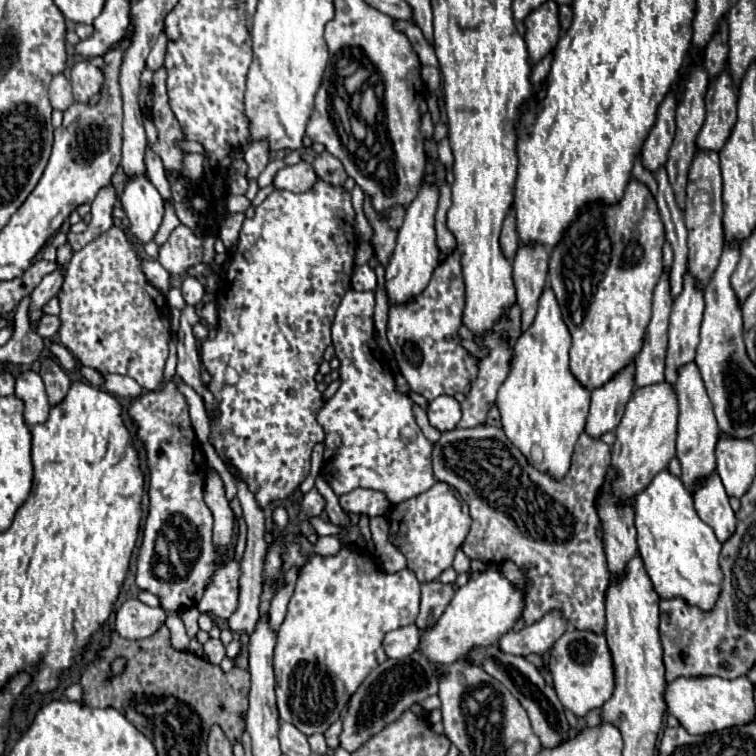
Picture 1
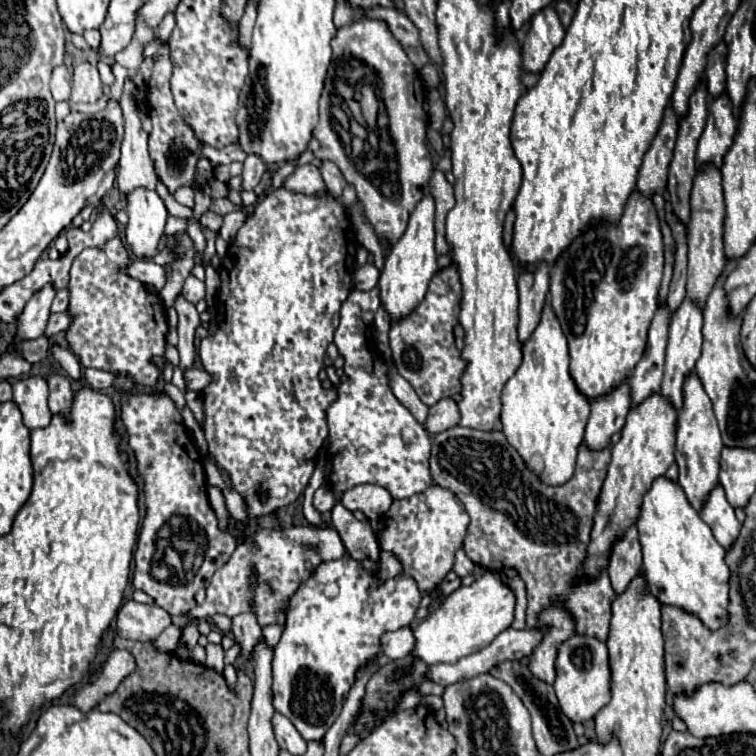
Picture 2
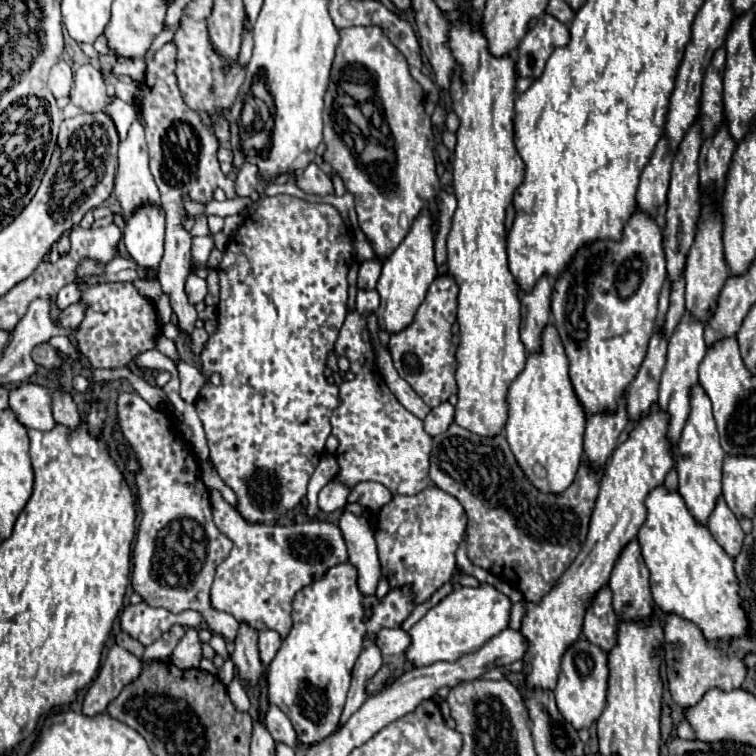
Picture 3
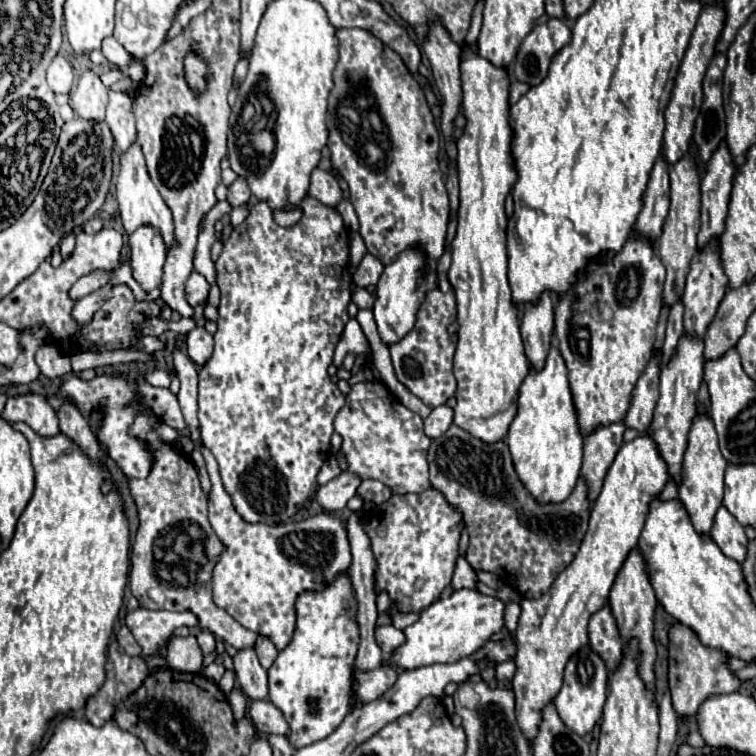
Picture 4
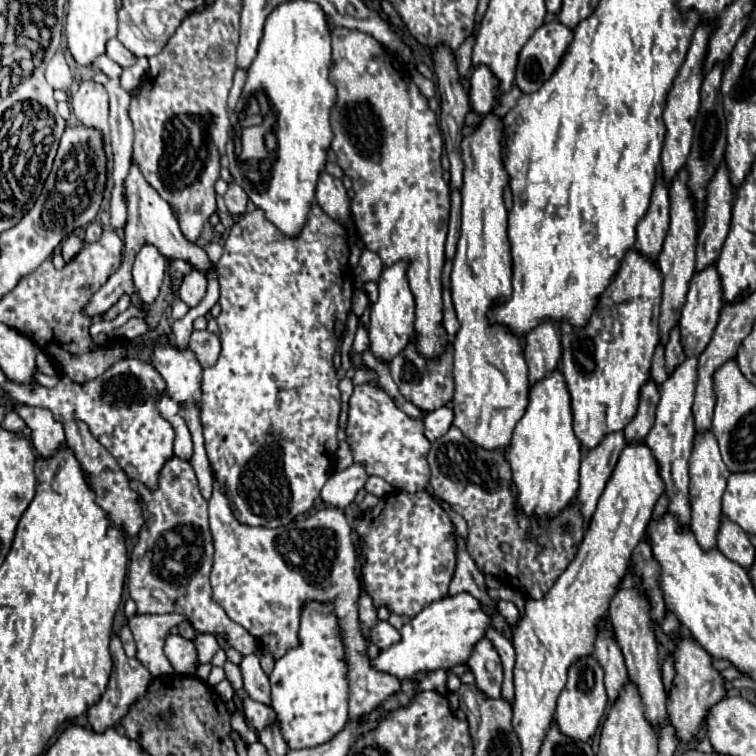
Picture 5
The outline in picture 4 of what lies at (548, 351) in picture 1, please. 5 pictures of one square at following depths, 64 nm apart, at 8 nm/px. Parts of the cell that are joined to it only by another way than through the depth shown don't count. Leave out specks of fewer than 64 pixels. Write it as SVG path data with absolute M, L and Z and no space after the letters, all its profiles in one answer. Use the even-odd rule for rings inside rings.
M552 346L548 354L544 370L530 370L522 382L518 414L510 426L506 444L510 448L516 474L534 500L540 504L558 504L572 494L580 478L584 436L578 430L566 366L556 346Z

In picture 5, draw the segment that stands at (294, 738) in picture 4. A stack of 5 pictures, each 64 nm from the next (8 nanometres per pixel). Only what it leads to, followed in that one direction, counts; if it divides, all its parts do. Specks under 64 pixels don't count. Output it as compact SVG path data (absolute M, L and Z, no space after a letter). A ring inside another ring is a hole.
M310 602L304 608L302 622L300 622L300 640L302 644L298 648L288 650L280 660L276 660L276 666L270 674L272 710L278 716L280 732L288 748L316 748L332 740L332 736L344 730L348 722L348 684L346 684L346 664L342 660L344 652L342 652L342 642L338 634L338 624L328 604Z

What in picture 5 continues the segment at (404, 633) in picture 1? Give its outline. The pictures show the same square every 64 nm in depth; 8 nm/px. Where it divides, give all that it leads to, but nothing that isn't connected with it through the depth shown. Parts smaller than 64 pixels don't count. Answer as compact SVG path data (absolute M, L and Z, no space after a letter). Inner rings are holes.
M378 622L376 628L372 628L372 632L370 632L370 640L372 640L380 650L384 650L384 648L388 648L390 644L398 642L398 640L400 640L400 634L398 634L398 630L392 628L388 622Z

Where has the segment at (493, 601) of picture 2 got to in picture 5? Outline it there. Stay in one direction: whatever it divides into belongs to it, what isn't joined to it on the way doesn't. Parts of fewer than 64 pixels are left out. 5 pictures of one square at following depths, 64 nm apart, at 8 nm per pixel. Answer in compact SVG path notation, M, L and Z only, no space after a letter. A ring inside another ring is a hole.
M466 592L456 596L444 596L442 600L428 604L408 624L404 624L400 628L400 642L392 644L386 650L380 650L376 660L372 660L372 668L392 674L398 680L414 680L414 676L420 672L436 672L440 668L448 670L456 664L466 664L474 644L484 638L488 626L490 618L476 598Z

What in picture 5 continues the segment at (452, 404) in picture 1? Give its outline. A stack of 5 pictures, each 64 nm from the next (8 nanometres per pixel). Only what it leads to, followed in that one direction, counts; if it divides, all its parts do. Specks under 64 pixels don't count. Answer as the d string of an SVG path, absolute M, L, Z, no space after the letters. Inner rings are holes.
M446 406L444 408L438 408L434 412L428 412L424 416L424 436L430 442L434 442L436 438L444 436L448 432L448 428L452 426L452 418L454 418L454 414Z

